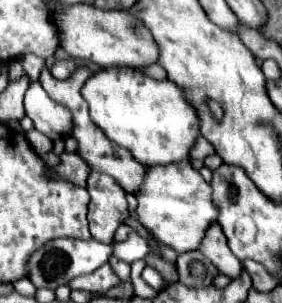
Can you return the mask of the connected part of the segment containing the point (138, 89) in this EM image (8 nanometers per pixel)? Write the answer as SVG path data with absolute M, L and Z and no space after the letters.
M122 66L102 68L84 82L82 98L88 102L94 124L148 168L188 160L188 152L200 136L196 110L186 102L184 92L170 80L160 82Z

